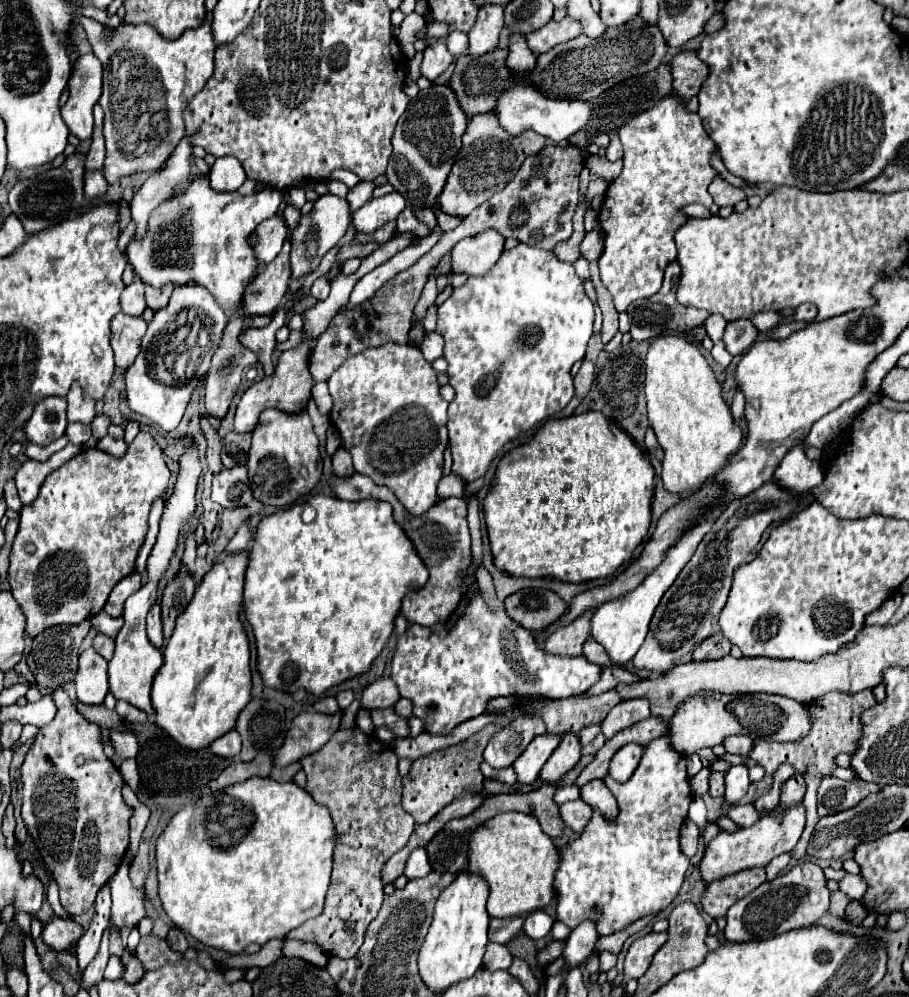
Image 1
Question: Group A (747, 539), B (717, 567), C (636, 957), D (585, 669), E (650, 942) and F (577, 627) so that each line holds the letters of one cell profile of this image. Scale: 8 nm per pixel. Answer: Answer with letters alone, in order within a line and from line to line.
A B
C E
D
F

